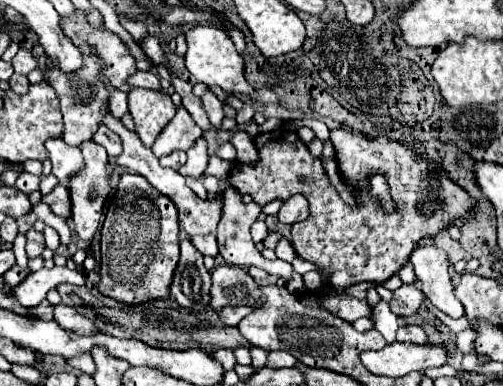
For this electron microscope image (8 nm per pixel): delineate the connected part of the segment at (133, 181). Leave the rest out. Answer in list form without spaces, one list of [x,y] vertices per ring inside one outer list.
[[[124,173],[100,231],[102,257],[98,291],[124,305],[166,299],[180,259],[178,233],[178,211],[174,211],[174,203],[158,195],[140,175]]]

